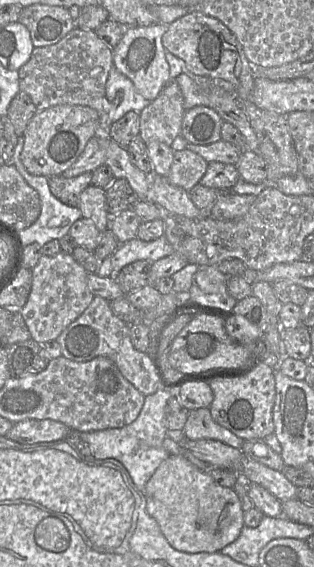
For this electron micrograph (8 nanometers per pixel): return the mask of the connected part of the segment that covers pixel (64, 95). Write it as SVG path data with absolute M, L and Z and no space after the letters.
M75 28L56 44L34 47L28 62L18 70L19 89L30 96L38 111L57 105L81 105L95 109L99 114L96 136L108 136L112 122L106 83L113 67L113 49L93 30Z

